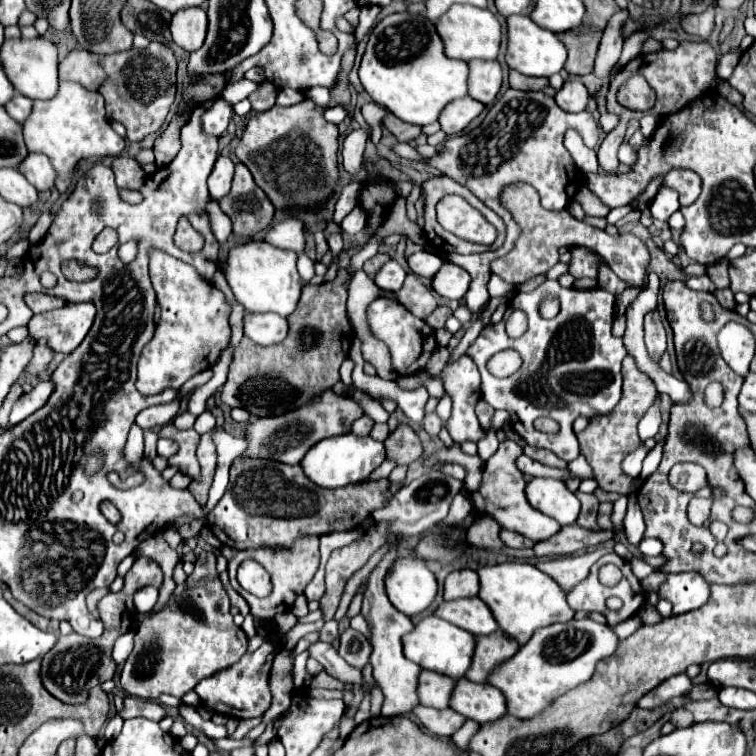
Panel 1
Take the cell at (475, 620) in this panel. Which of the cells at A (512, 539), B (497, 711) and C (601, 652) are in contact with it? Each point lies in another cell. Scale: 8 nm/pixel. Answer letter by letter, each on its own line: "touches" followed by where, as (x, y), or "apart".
A: apart
B: apart
C: apart

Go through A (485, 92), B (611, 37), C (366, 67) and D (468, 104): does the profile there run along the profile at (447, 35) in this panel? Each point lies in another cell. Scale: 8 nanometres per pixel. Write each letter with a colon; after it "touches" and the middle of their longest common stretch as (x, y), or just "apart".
A: touches (481, 58)
B: apart
C: touches (442, 46)
D: apart

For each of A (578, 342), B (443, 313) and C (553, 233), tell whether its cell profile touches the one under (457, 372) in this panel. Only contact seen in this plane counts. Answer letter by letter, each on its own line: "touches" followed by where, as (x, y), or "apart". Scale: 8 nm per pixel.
A: touches (478, 372)
B: apart
C: apart

